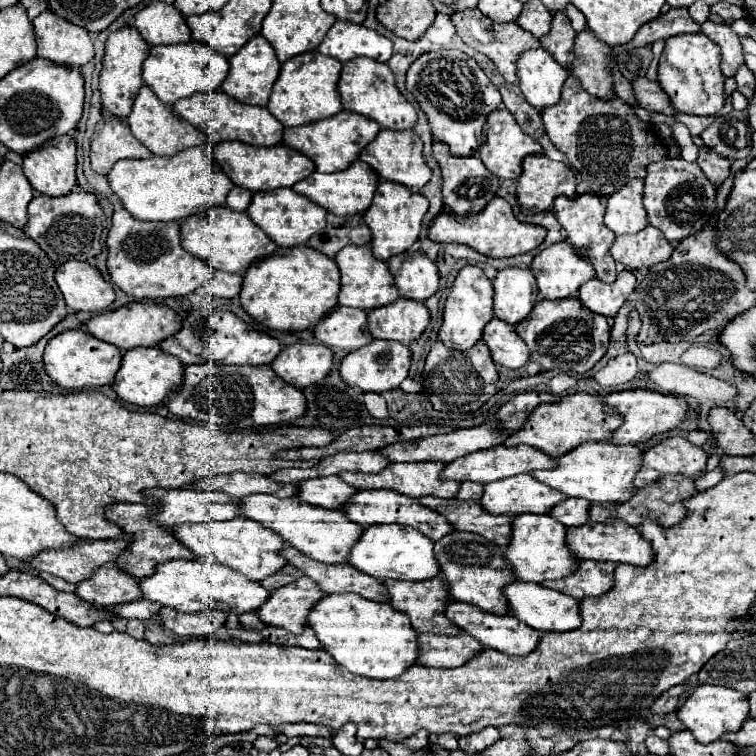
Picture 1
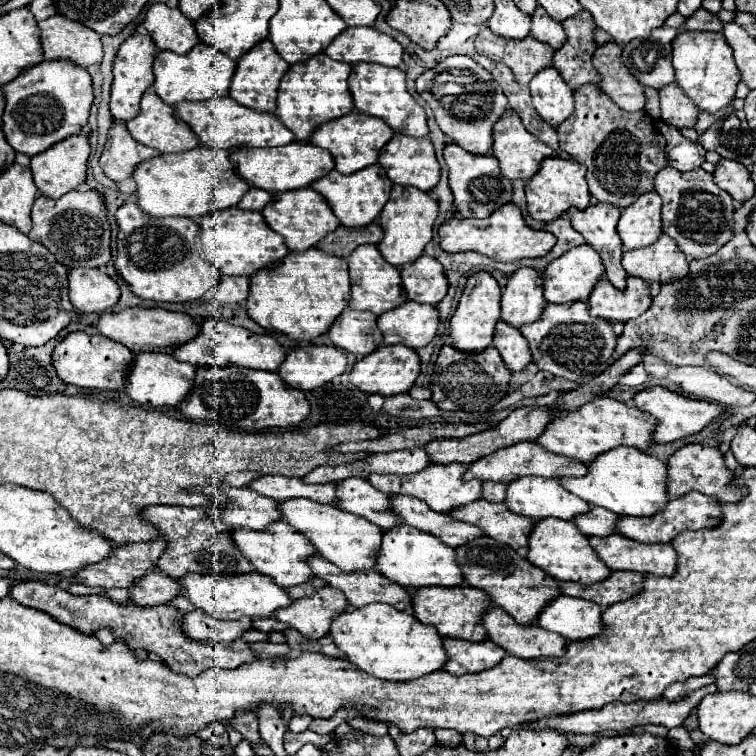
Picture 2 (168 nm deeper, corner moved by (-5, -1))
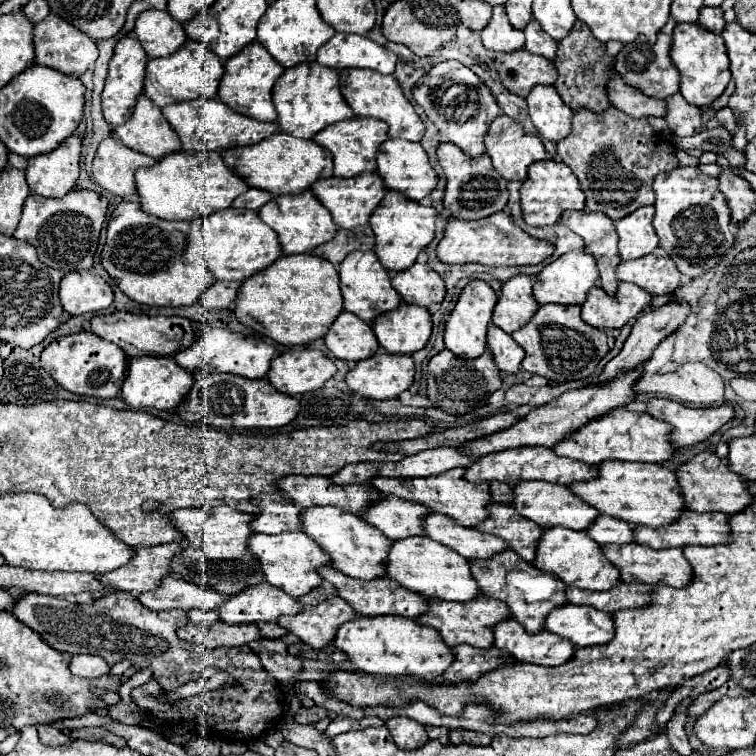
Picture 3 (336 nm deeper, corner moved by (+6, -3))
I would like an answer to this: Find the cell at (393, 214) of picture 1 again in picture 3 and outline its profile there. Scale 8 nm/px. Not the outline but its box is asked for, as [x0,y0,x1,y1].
[369,190,437,272]

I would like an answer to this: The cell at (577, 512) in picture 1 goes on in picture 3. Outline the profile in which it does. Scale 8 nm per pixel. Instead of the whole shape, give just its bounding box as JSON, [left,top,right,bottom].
[585,516,633,544]

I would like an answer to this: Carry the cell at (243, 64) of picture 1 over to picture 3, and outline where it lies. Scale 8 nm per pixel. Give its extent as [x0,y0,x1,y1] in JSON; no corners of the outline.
[219,42,285,122]

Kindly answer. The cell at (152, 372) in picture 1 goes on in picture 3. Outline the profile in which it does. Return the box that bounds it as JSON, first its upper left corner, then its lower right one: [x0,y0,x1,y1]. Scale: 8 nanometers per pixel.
[121,356,193,410]

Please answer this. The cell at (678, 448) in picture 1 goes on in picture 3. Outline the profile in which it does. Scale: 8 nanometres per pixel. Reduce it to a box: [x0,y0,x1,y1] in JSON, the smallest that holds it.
[675,452,751,514]

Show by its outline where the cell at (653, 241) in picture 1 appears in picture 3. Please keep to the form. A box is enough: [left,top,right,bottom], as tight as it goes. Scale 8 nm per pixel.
[617,248,681,294]

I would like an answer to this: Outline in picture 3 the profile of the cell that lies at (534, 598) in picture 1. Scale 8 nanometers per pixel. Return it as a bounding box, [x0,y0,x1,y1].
[543,604,615,648]

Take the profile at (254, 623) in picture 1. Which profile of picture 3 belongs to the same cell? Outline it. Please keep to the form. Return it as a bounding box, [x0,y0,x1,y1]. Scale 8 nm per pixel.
[257,622,287,638]

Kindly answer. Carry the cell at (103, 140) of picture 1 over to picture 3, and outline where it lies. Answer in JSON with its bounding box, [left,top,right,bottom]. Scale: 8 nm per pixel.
[93,134,155,198]

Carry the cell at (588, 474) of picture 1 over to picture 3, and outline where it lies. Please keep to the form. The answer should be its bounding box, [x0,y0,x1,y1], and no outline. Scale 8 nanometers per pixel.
[567,460,685,528]

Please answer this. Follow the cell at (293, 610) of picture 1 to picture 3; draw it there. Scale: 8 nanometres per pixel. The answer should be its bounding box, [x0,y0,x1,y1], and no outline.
[277,596,355,648]

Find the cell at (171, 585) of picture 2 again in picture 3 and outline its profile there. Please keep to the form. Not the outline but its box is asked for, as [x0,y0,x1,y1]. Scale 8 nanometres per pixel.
[137,576,223,610]

